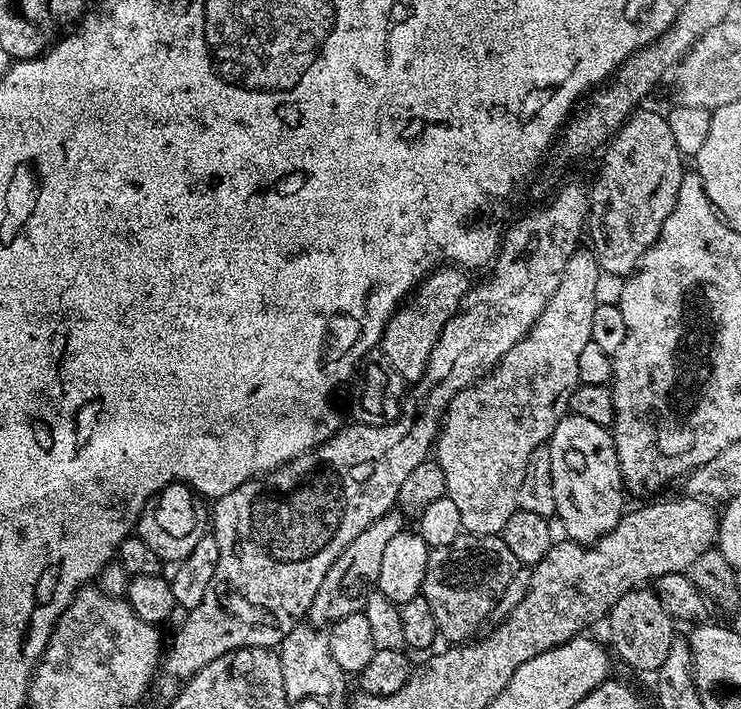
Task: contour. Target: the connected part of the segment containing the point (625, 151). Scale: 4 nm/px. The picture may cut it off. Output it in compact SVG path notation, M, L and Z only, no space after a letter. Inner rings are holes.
M633 111L624 121L616 135L608 141L603 149L604 165L596 176L592 188L590 184L590 220L596 223L596 244L594 255L603 271L612 276L627 278L640 267L640 259L658 237L666 218L674 210L678 198L678 190L686 175L685 157L680 155L678 146L674 146L674 138L670 135L670 122L667 115L661 112Z

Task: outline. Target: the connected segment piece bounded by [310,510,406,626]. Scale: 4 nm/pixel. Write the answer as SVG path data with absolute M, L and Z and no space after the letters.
M393 510L382 514L338 558L334 558L334 566L326 570L326 578L322 578L322 586L318 586L318 594L314 594L314 602L310 609L310 620L316 626L331 626L336 621L346 618L355 612L363 612L365 597L376 588L378 574L382 567L382 557L386 551L386 545L390 543L394 534L405 531L406 517L399 510Z

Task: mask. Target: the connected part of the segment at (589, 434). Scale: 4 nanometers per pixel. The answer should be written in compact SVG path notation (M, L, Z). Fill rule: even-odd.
M569 414L558 422L547 445L554 478L556 516L564 527L563 535L578 544L591 546L614 530L626 511L624 480L620 476L611 431L598 426L598 422Z

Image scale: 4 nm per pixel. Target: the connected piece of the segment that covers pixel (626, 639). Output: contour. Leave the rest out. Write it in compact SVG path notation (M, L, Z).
M637 586L622 594L622 598L618 598L618 602L614 602L614 606L608 611L607 624L617 654L634 671L654 674L662 666L662 662L666 662L666 654L670 654L674 639L674 621L651 587Z

